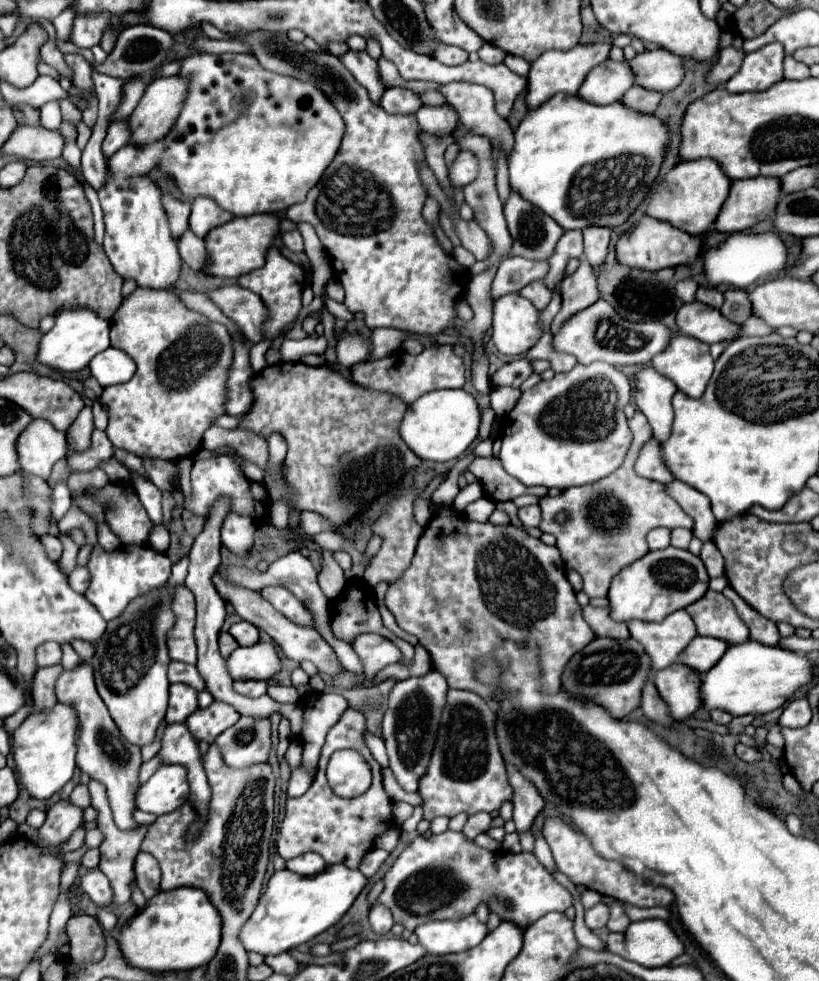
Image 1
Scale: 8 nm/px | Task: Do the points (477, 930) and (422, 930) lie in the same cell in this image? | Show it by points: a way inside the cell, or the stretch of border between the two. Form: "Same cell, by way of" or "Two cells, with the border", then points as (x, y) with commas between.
Same cell, by way of (444, 933)

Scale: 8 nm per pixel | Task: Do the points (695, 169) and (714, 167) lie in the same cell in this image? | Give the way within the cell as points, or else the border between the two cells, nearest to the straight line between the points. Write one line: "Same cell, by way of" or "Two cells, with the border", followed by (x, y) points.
Same cell, by way of (704, 169)

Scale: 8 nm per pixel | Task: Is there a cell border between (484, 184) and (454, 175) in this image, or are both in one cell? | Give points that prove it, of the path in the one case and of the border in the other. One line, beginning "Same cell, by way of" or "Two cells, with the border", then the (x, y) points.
Two cells, with the border (461, 150), (474, 151), (475, 155), (478, 157), (479, 160), (478, 177), (471, 184), (464, 186)

